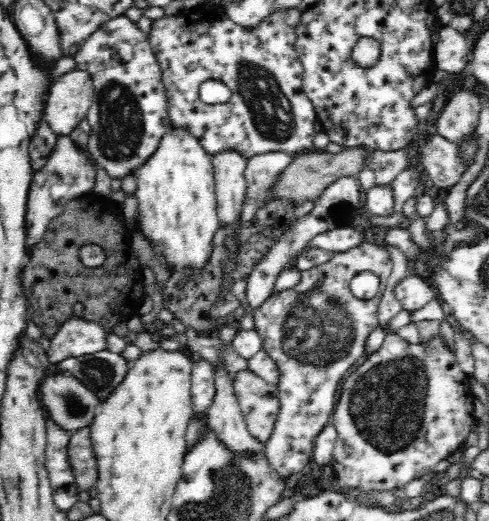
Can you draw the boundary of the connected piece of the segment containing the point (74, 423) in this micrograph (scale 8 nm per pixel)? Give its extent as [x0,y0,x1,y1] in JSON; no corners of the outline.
[40,372,102,430]

